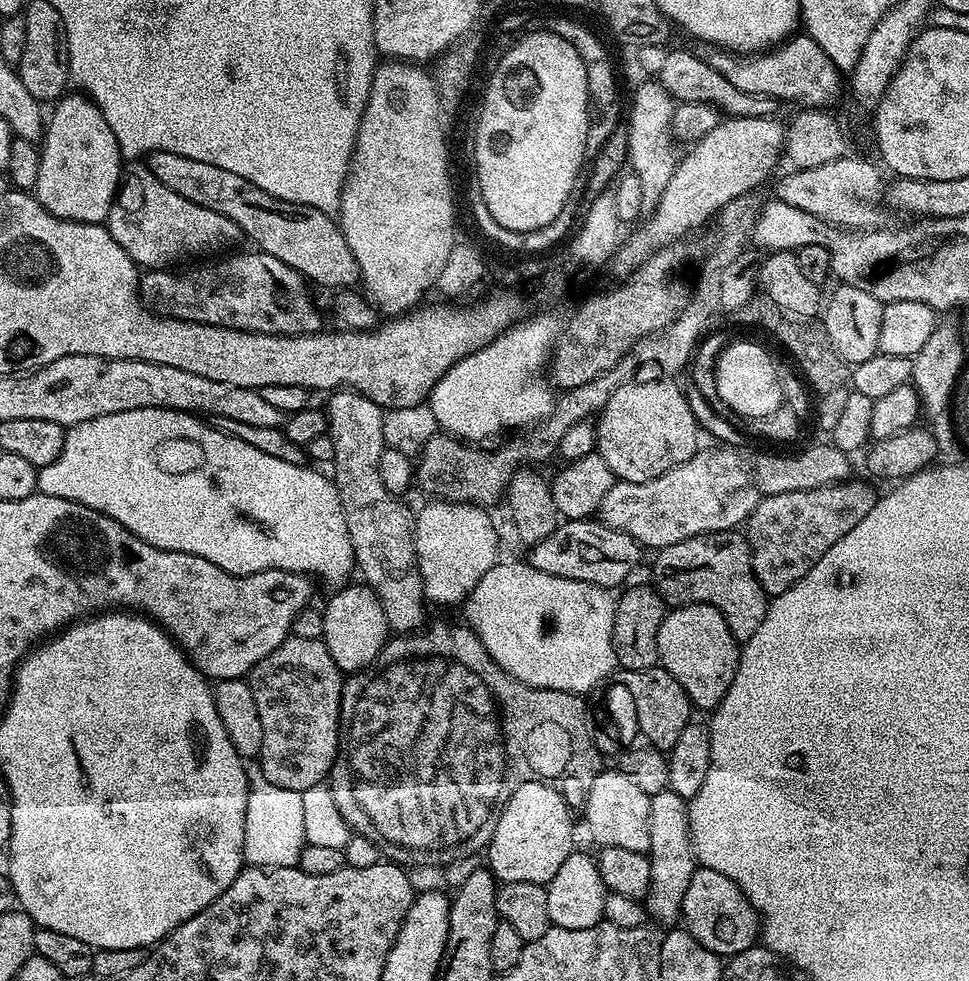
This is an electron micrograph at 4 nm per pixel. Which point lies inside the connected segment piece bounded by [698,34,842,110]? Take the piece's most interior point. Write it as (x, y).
(797, 71)

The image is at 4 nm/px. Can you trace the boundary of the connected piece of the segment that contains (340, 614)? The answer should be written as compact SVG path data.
M349 582L336 592L328 600L328 605L323 605L322 611L324 616L324 634L323 642L330 650L330 658L340 668L341 673L355 674L368 665L376 661L376 655L384 649L384 645L390 639L390 629L386 622L386 614L382 610L382 602L374 594L374 590L363 582Z

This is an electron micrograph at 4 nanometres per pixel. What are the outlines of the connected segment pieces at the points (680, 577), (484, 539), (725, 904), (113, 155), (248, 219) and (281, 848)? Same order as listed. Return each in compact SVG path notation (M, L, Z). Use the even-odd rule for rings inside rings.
M743 531L711 532L694 538L686 538L682 542L674 542L674 546L666 546L655 553L656 561L652 564L654 587L659 592L665 605L709 604L714 606L726 618L726 626L730 626L730 634L738 642L754 638L754 630L762 626L762 618L766 618L769 595L762 590L752 565L752 551L748 545L747 535Z
M433 499L414 516L416 533L416 561L420 564L420 573L424 583L424 594L429 601L436 604L463 605L468 595L482 582L482 574L498 563L496 556L496 528L479 504L453 504L450 500Z
M697 867L690 878L690 886L686 886L686 894L682 898L680 920L685 932L721 958L737 956L742 950L753 947L762 932L760 914L744 897L740 887L726 878L726 874L718 874L718 870L709 868Z
M65 94L51 105L42 143L34 195L48 212L60 220L101 224L108 219L122 183L120 147L100 107L87 95Z
M170 151L149 153L146 163L151 173L164 186L206 210L230 218L230 222L234 222L245 237L249 236L256 243L253 245L259 251L278 258L278 262L290 266L305 281L313 285L321 284L324 288L332 288L331 290L350 288L361 283L358 262L340 232L339 223L329 213L308 204L279 200L266 194L266 190L258 190L254 182L246 182L246 178L230 174L230 170Z
M259 766L248 768L248 802L244 827L244 859L258 868L294 868L304 849L301 793L266 782Z

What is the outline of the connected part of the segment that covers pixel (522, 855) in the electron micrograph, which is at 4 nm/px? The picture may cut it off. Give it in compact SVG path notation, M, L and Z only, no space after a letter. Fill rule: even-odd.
M520 780L509 791L491 825L492 841L486 844L488 871L506 884L534 882L546 886L574 851L572 816L573 809L552 785L540 780Z

